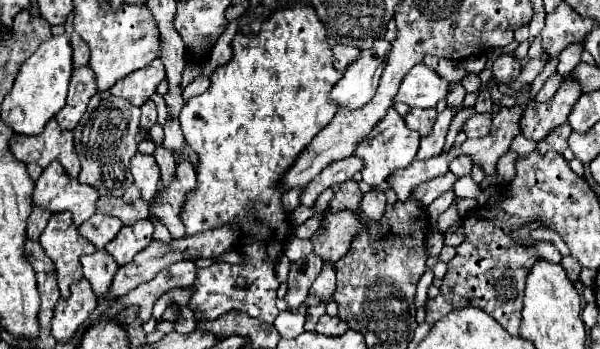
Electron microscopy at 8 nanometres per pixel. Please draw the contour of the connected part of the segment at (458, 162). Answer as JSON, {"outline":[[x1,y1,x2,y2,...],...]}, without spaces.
{"outline":[[456,156,450,162,450,172,454,172,458,178,470,174,470,170,472,170,472,158,470,156]]}

